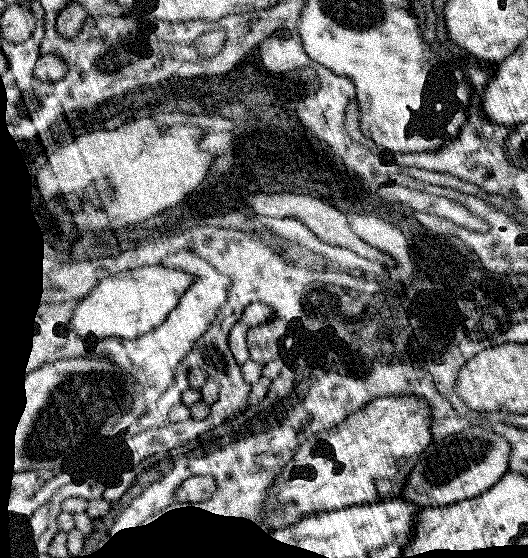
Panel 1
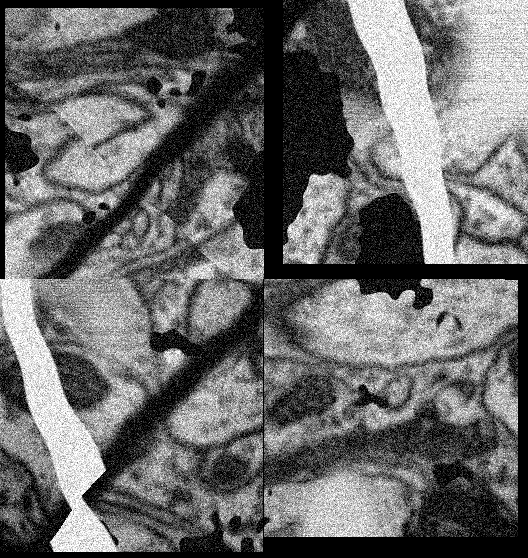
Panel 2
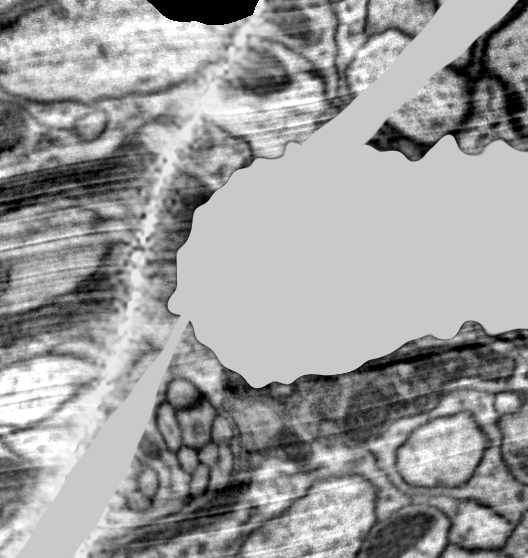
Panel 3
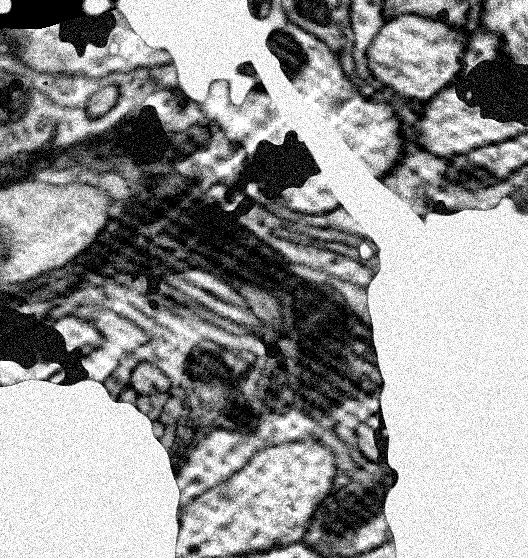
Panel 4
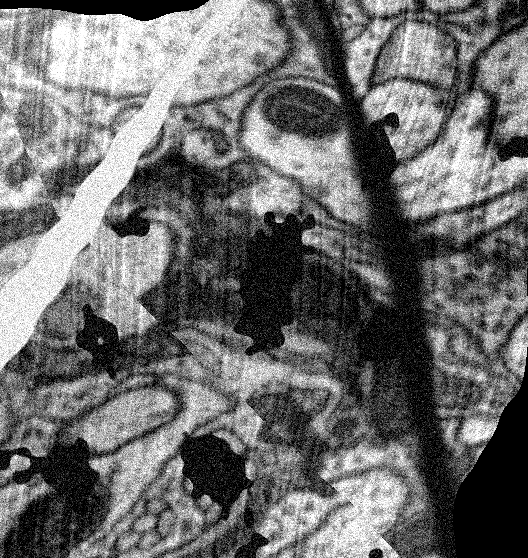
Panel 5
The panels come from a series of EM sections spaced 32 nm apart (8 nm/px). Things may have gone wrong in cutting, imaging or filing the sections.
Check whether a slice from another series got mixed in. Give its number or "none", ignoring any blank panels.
none

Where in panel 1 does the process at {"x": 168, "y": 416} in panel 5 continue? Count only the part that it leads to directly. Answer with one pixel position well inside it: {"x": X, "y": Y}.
{"x": 133, "y": 303}

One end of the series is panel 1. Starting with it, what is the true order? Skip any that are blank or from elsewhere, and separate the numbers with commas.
1, 3, 2, 4, 5

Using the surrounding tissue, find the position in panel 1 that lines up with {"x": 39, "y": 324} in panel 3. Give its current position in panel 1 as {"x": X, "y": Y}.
{"x": 149, "y": 235}

